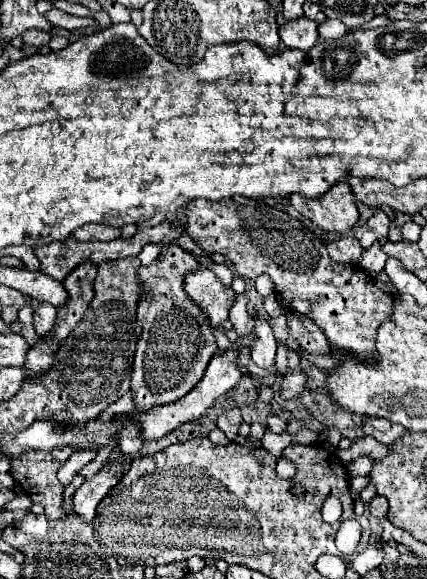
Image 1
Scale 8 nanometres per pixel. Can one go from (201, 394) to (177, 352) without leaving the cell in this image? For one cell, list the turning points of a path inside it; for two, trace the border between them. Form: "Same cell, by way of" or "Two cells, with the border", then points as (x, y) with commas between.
Two cells, with the border (135, 411), (140, 413), (152, 411), (156, 407), (177, 402), (177, 400), (189, 394), (201, 381), (211, 358), (218, 351)

